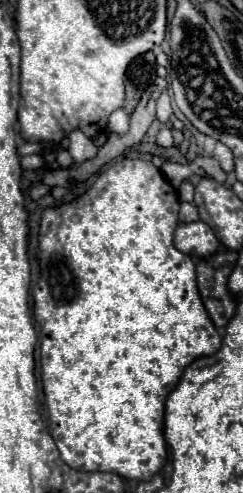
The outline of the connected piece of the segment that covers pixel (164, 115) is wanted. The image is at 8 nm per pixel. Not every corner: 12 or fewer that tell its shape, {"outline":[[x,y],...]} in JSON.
{"outline":[[161,92],[157,100],[157,120],[169,122],[173,114],[171,98],[167,92]]}

